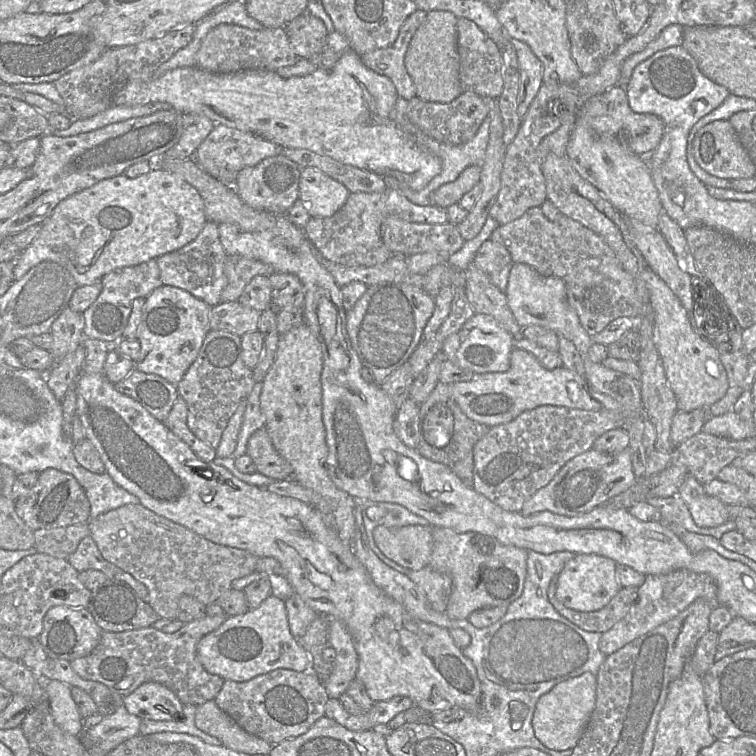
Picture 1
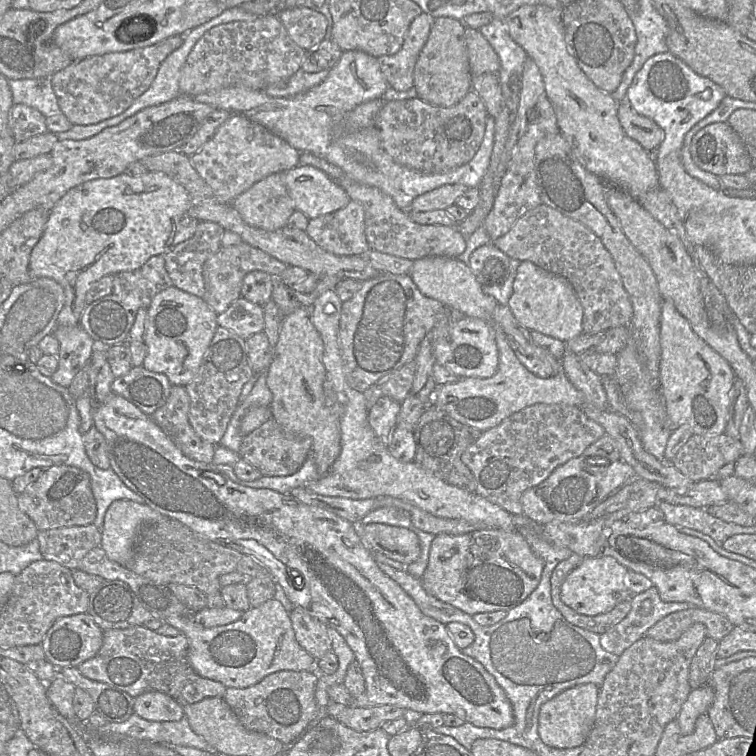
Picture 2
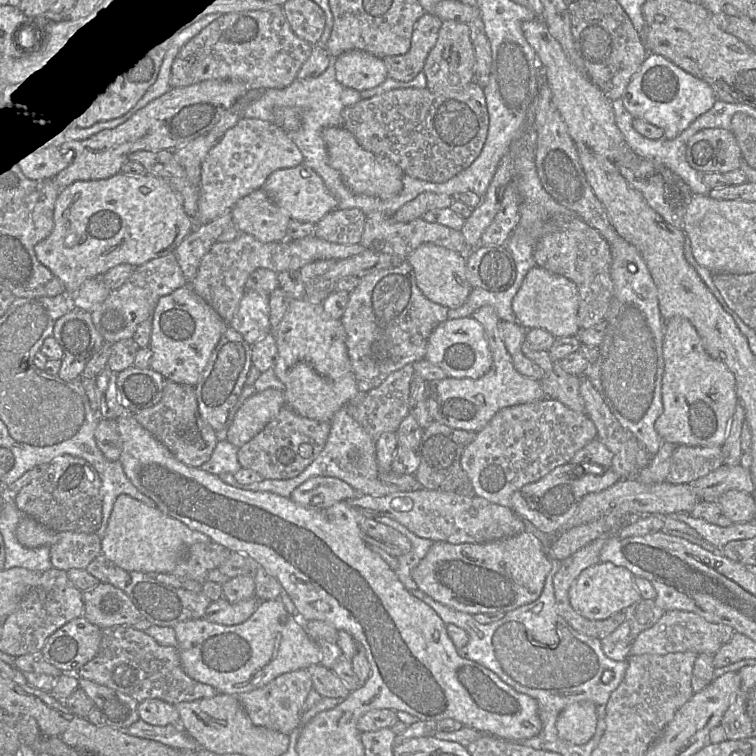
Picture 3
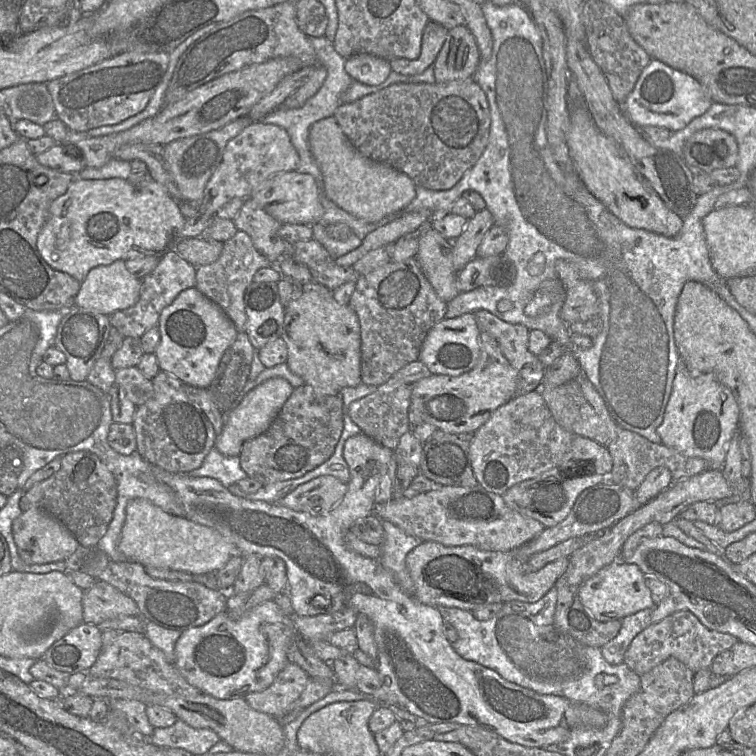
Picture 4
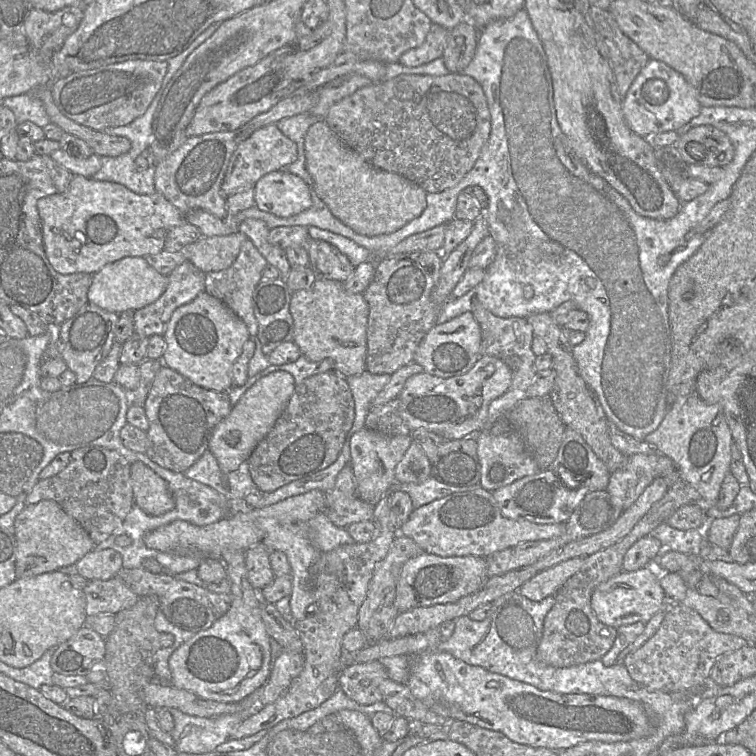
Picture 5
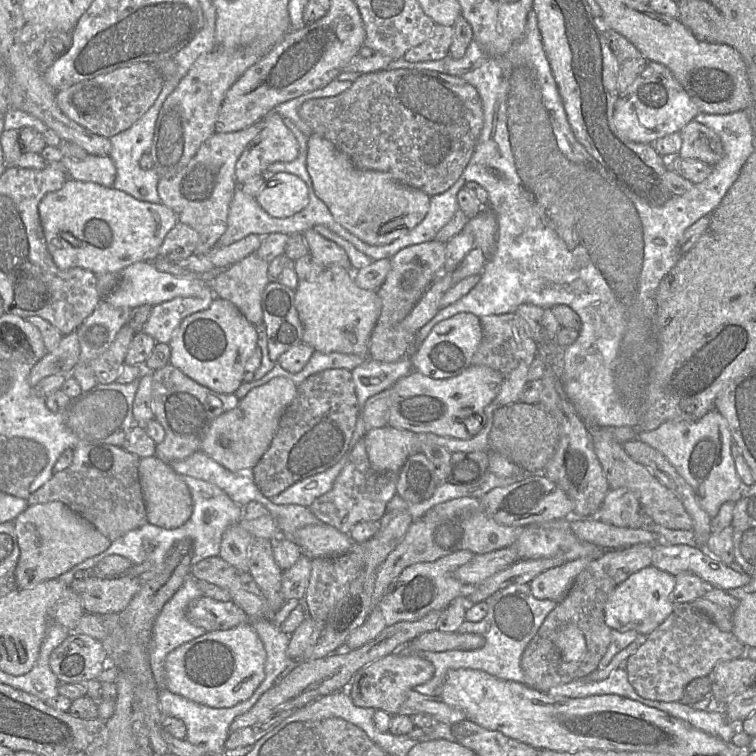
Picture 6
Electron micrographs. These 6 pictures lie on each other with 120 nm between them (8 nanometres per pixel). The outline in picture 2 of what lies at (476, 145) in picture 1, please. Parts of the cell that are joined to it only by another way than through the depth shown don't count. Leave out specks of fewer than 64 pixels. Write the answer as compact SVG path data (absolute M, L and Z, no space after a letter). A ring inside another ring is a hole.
M377 99L357 106L347 118L347 132L337 136L323 158L340 167L351 180L378 188L389 195L403 210L408 210L418 196L446 184L462 184L468 189L479 187L489 166L493 150L495 122L492 117L487 117L483 141L471 161L447 173L427 174L396 163L382 148L373 124L384 103L382 99Z

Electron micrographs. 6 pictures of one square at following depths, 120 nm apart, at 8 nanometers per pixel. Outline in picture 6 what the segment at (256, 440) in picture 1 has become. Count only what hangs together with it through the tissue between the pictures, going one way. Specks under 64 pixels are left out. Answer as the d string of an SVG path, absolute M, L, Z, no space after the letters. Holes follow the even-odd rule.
M326 369L306 378L283 413L268 450L252 468L261 493L272 498L307 477L334 466L345 454L358 418L352 372Z

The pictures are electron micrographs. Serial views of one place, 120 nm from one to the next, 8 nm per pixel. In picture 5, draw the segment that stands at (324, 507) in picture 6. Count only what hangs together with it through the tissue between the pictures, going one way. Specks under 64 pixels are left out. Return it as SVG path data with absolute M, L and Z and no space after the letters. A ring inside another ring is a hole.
M347 464L338 474L333 490L327 494L324 513L337 527L373 520L374 506L357 494L353 469Z

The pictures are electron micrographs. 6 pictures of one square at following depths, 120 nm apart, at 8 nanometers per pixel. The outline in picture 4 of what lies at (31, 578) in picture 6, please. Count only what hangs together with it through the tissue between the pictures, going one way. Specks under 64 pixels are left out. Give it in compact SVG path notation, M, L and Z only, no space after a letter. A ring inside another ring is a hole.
M31 508L14 519L12 534L20 558L28 565L63 562L80 546L60 521L39 508Z

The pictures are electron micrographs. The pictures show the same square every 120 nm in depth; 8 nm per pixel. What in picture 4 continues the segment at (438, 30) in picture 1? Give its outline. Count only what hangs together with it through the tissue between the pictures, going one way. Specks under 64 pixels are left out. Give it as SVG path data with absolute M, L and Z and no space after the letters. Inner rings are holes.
M465 25L448 30L433 64L435 83L471 79L481 61L473 34Z

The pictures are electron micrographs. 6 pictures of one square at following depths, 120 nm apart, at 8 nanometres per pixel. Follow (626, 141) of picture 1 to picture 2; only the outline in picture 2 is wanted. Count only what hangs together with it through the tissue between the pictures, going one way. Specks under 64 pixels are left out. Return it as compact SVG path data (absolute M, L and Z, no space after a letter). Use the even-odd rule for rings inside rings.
M627 101L618 104L618 120L627 136L648 152L654 152L663 140L663 130L650 118L638 114Z

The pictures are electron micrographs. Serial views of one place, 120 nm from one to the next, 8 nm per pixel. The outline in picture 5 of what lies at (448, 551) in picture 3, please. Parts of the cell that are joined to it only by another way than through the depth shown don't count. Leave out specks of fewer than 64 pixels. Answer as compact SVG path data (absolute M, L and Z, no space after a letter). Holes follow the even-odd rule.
M423 551L403 565L396 586L395 607L399 613L403 613L417 607L452 603L476 592L487 579L484 557L442 557ZM575 557L560 562L537 573L518 588L518 592L532 601L541 601L555 595L558 589L584 564L585 557Z

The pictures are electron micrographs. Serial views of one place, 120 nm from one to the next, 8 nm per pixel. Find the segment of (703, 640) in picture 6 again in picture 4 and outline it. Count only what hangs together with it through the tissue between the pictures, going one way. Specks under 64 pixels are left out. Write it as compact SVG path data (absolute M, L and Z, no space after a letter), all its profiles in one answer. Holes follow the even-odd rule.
M677 611L657 623L650 624L630 643L624 654L624 663L641 676L668 658L676 658L693 673L710 668L713 659L731 648L738 639L729 634L711 630L704 626L690 611Z

